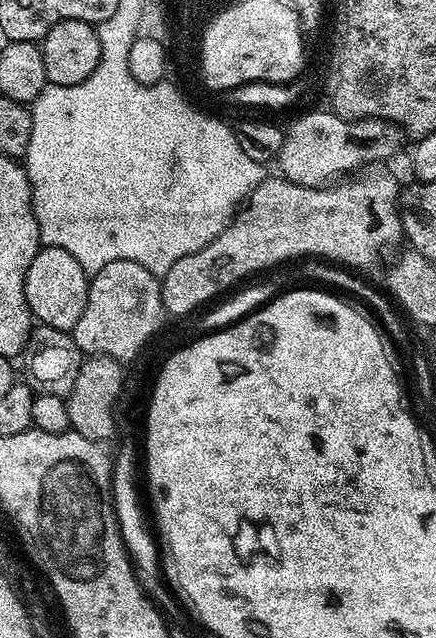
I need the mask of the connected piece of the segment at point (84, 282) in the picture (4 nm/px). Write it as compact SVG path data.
M40 246L25 273L23 292L27 308L42 326L74 332L77 321L81 321L81 313L85 313L88 286L88 272L77 265L71 254L65 253L65 249Z

